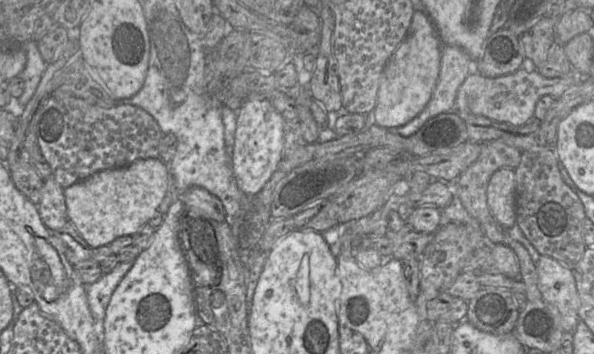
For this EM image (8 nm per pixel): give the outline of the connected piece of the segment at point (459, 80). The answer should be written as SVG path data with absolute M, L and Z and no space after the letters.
M440 37L440 54L441 54L441 65L440 72L437 84L435 86L433 95L425 107L425 109L416 116L413 120L408 122L407 124L398 127L389 129L392 130L393 133L401 136L401 137L410 137L415 134L430 118L437 116L441 113L454 112L455 100L457 96L457 92L461 84L464 82L466 77L474 71L474 63L470 58L468 53L462 48L454 45L448 45L442 43Z

